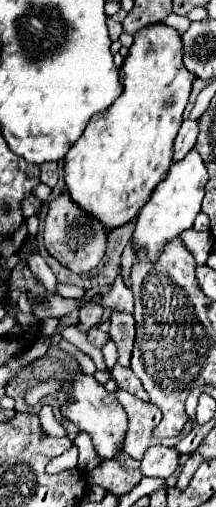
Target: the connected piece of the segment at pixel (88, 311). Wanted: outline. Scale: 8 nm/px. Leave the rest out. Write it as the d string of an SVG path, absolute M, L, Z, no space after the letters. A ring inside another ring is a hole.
M86 305L80 309L80 323L78 323L78 329L82 333L88 333L90 327L98 325L102 321L102 309L98 309L98 305Z

